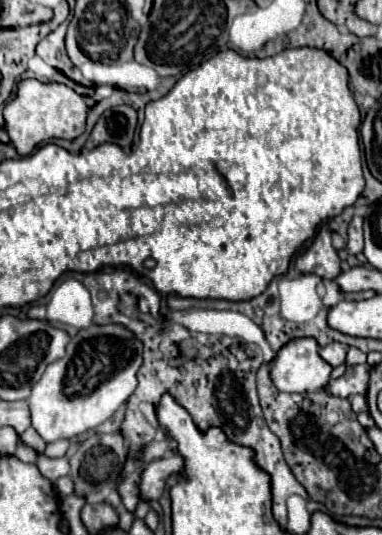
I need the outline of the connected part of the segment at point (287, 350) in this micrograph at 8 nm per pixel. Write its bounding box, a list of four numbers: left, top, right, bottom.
[271,339,333,393]

